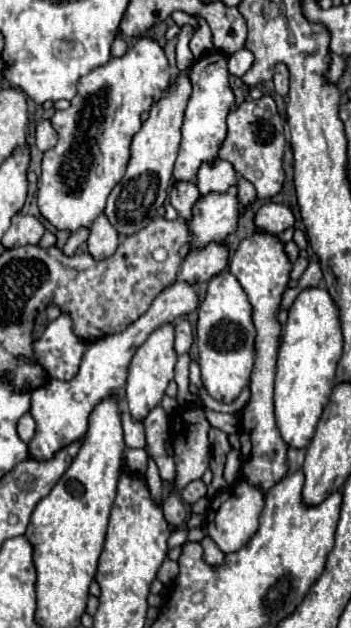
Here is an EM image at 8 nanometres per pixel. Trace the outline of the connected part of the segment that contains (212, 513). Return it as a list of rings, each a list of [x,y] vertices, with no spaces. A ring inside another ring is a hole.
[[[240,480],[236,482],[234,486],[226,488],[222,492],[222,498],[220,494],[210,502],[208,506],[208,512],[206,512],[206,534],[214,540],[214,544],[224,552],[224,554],[232,554],[240,548],[244,548],[250,538],[258,532],[258,518],[260,518],[260,512],[264,508],[264,496],[258,488],[250,486],[248,482]]]

